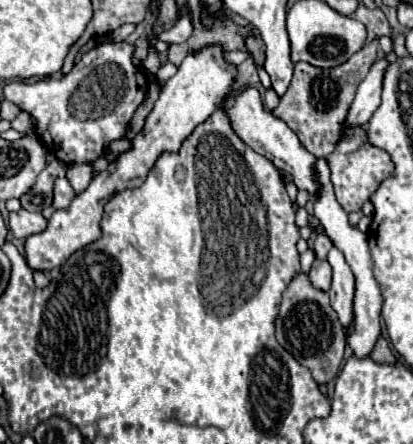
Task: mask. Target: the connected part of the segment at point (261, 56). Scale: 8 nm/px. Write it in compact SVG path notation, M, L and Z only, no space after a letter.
M247 38L247 48L253 54L255 66L261 68L263 62L265 62L265 44L263 44L263 40L259 40L259 38Z

